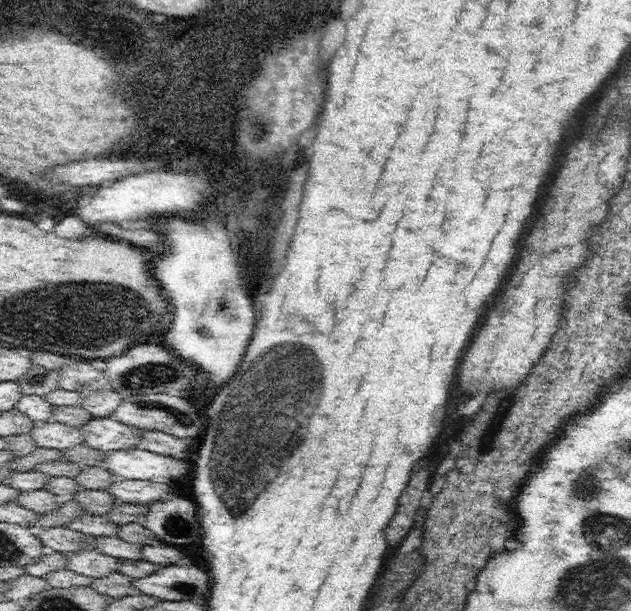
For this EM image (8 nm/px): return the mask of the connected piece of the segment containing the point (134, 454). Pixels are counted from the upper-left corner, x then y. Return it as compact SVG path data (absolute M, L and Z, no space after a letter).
M144 448L108 453L104 465L114 471L119 479L125 480L154 481L154 478L163 478L164 481L175 483L178 478L186 478L195 472L195 466L188 460L158 454Z

